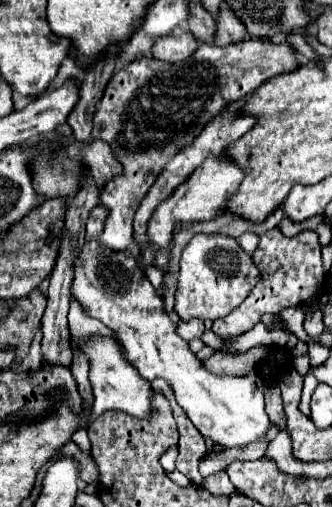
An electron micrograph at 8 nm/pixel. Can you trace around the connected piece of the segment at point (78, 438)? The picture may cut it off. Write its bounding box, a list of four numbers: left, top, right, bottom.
[72,429,90,455]

